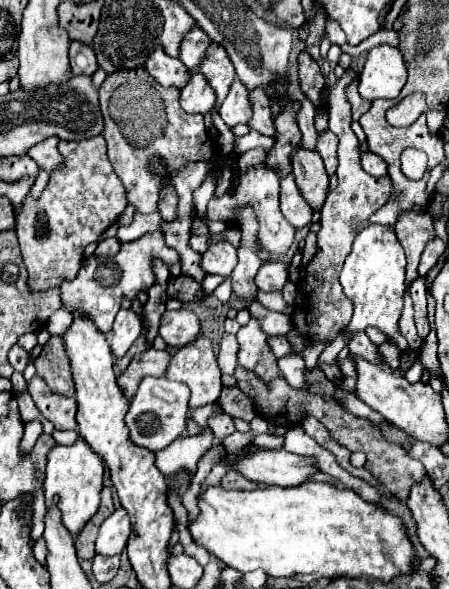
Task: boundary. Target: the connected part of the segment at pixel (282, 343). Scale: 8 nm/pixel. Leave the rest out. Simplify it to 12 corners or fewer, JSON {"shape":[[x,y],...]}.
{"shape":[[269,337],[271,351],[277,357],[291,353],[287,337]]}

